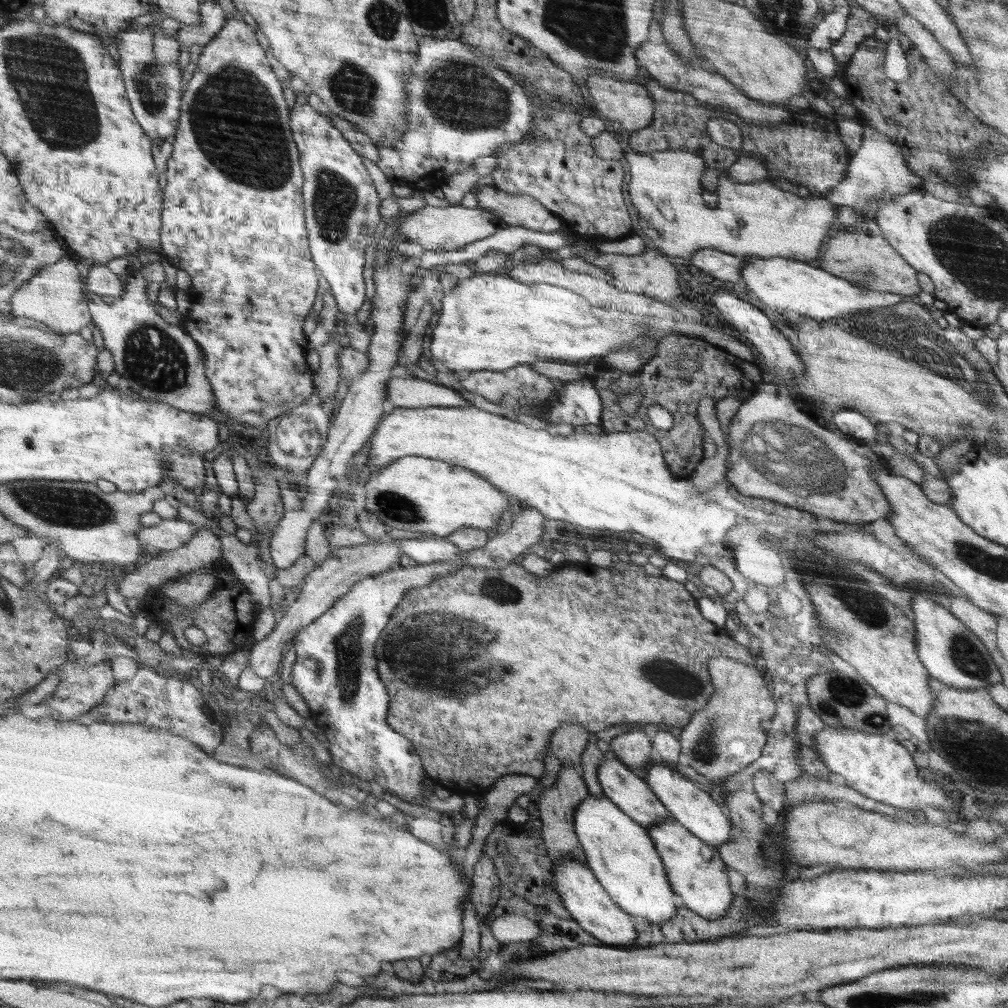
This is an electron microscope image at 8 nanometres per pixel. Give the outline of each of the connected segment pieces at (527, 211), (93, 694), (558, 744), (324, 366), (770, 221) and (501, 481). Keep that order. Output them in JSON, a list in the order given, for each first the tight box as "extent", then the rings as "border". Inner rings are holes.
[{"extent":[474,185,562,233],"border":[[[494,185],[476,187],[474,194],[480,208],[500,217],[507,226],[520,225],[547,233],[558,231],[562,224],[558,216],[530,195],[513,195]]]},{"extent":[44,658,118,722],"border":[[[72,658],[60,669],[62,674],[65,674],[66,679],[58,684],[59,686],[50,697],[44,700],[44,703],[52,711],[51,718],[60,722],[76,721],[78,716],[88,714],[106,698],[111,689],[113,690],[118,685],[112,661],[103,660],[96,665],[86,665],[83,660]]]},{"extent":[550,726,590,772],"border":[[[560,726],[550,742],[550,750],[561,764],[572,764],[579,772],[582,771],[581,756],[589,741],[590,734],[578,726]]]},{"extent":[314,341,344,403],"border":[[[332,341],[321,346],[319,351],[320,368],[314,376],[316,393],[320,397],[320,403],[324,402],[330,394],[335,394],[338,390],[340,380],[340,370],[338,370],[338,353],[344,346],[340,342]]]},{"extent":[626,147,839,260],"border":[[[630,147],[626,150],[628,170],[630,170],[629,193],[632,206],[638,212],[638,226],[642,227],[644,238],[648,238],[656,248],[659,248],[669,259],[681,257],[685,260],[702,250],[712,248],[736,256],[756,256],[770,259],[782,256],[792,260],[818,260],[824,257],[824,244],[828,244],[829,237],[839,229],[839,205],[828,199],[800,198],[790,192],[780,190],[768,180],[752,182],[752,184],[736,184],[728,178],[728,172],[720,176],[720,186],[716,193],[718,204],[712,208],[702,198],[702,178],[708,164],[703,157],[696,153],[682,149],[660,151],[653,153],[637,153]],[[669,203],[676,211],[676,219],[667,220],[660,211],[660,204]]]},{"extent":[369,406,737,566],"border":[[[475,406],[428,407],[417,409],[391,407],[380,420],[379,426],[376,427],[374,434],[371,436],[371,446],[372,448],[370,448],[369,455],[370,463],[379,469],[385,468],[394,460],[412,455],[440,460],[447,464],[475,472],[478,477],[482,477],[483,480],[486,480],[495,488],[500,488],[500,491],[503,491],[508,496],[512,496],[519,502],[524,500],[524,503],[527,504],[527,506],[535,508],[541,514],[544,514],[544,517],[547,520],[565,521],[567,523],[576,524],[576,526],[596,528],[596,530],[616,530],[616,532],[624,532],[624,534],[633,531],[638,532],[638,534],[646,536],[646,538],[651,541],[652,546],[667,557],[684,560],[695,566],[702,562],[702,551],[704,548],[707,548],[709,545],[725,545],[724,538],[726,538],[726,532],[734,526],[737,526],[736,510],[728,510],[728,508],[722,507],[722,505],[716,503],[716,501],[706,501],[706,499],[702,497],[703,492],[695,488],[691,478],[677,478],[666,464],[662,445],[657,440],[656,436],[652,435],[652,433],[644,432],[644,430],[614,433],[606,433],[606,431],[600,430],[600,432],[594,435],[572,434],[572,436],[552,436],[552,434],[548,434],[546,430],[534,430],[534,428],[528,428],[528,426],[522,422],[508,419],[502,415],[486,412]]]}]

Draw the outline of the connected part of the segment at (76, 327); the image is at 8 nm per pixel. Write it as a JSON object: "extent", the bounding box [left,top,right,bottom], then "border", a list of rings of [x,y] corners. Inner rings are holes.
{"extent":[11,255,94,334],"border":[[[70,255],[64,257],[59,263],[47,266],[43,271],[40,271],[16,292],[12,300],[14,310],[12,310],[11,316],[28,317],[46,323],[60,334],[80,333],[84,327],[92,327],[94,324],[93,314],[86,294],[84,294],[84,284],[84,278],[76,266],[76,258]]]}

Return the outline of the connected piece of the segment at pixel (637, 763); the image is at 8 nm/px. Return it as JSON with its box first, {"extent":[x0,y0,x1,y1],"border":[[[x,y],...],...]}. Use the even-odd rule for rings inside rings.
{"extent":[610,732,653,768],"border":[[[644,732],[620,734],[610,742],[610,746],[615,752],[616,759],[627,766],[642,768],[653,763],[650,757],[653,746]]]}

